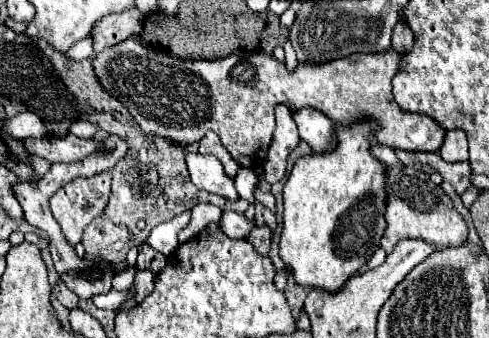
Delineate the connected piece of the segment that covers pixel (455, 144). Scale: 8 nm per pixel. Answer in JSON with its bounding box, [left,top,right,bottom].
[440,130,468,162]

